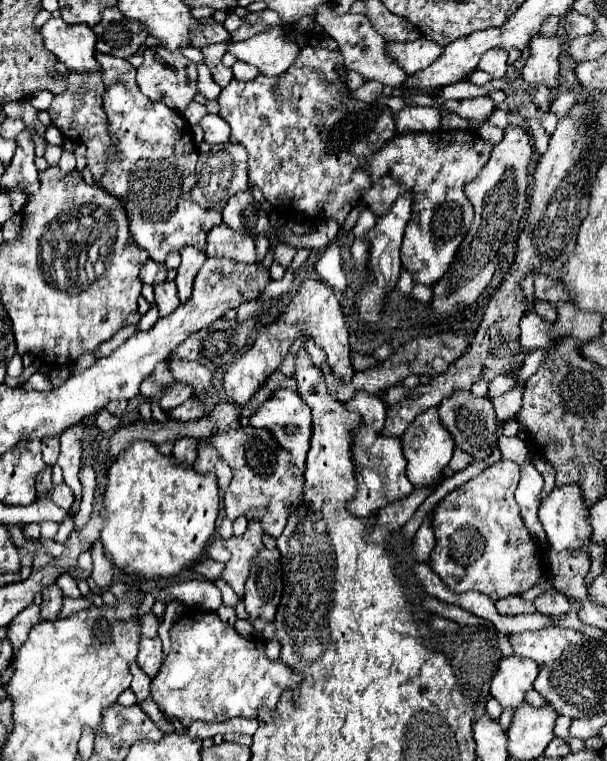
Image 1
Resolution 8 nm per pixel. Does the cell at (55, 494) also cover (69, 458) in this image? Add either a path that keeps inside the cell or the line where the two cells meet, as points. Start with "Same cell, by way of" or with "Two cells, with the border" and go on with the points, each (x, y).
Two cells, with the border (65, 482), (67, 486), (71, 487), (71, 490), (74, 494), (74, 502), (70, 511)

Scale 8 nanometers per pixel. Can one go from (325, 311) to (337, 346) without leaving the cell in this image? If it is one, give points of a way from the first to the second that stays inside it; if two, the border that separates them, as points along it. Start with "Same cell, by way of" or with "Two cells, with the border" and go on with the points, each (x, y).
Same cell, by way of (336, 346)

